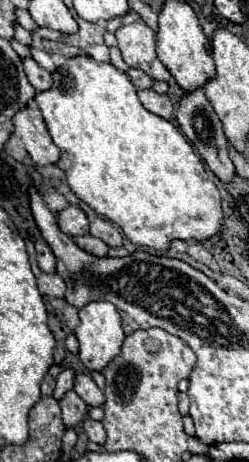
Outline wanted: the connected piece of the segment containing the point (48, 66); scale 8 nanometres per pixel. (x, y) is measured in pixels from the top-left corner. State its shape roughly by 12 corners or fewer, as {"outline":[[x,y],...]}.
{"outline":[[30,47],[32,59],[46,71],[54,71],[54,63],[44,49]]}

